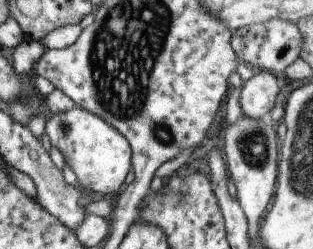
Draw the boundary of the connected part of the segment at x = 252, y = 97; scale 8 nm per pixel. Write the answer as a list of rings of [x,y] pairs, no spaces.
[[[257,71],[241,85],[238,98],[241,116],[251,120],[263,118],[273,108],[275,97],[284,93],[284,82],[278,75]]]

